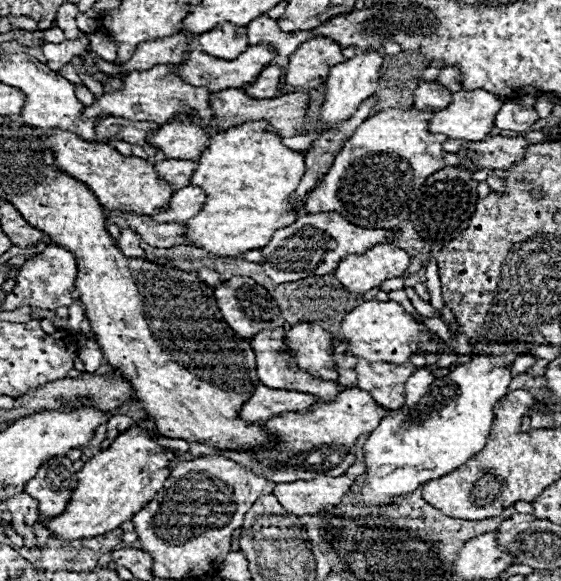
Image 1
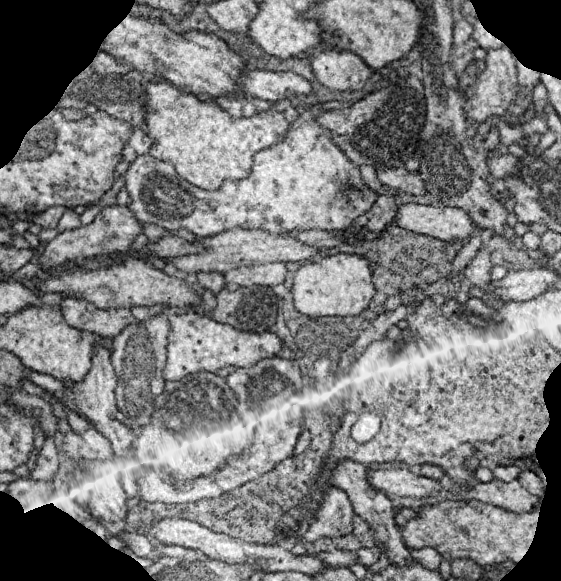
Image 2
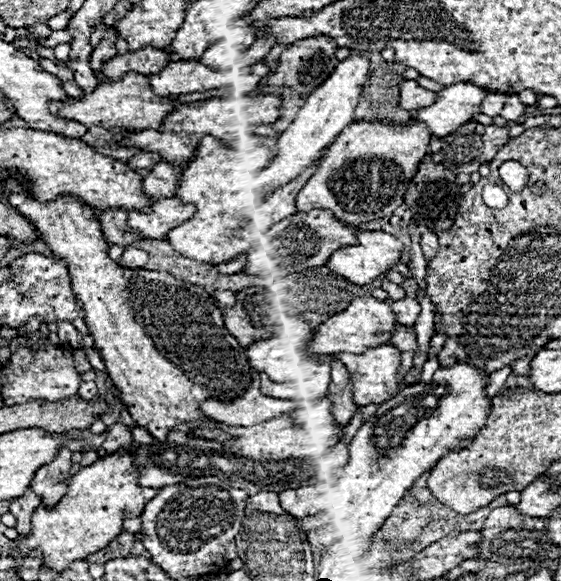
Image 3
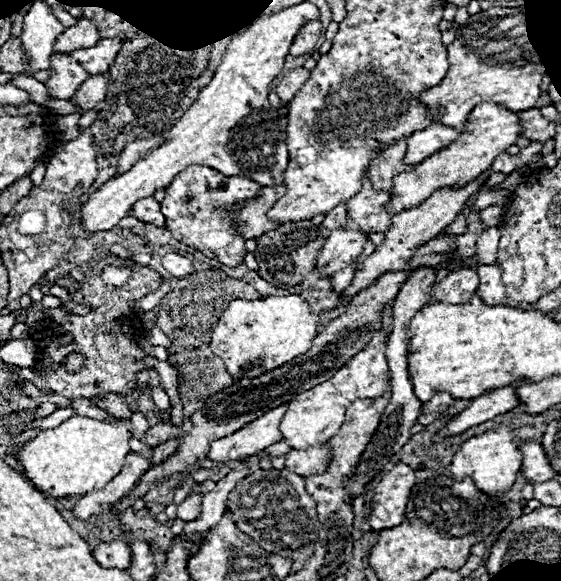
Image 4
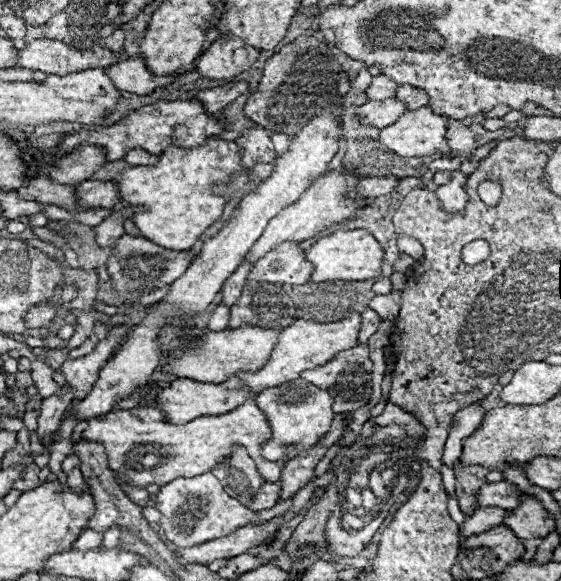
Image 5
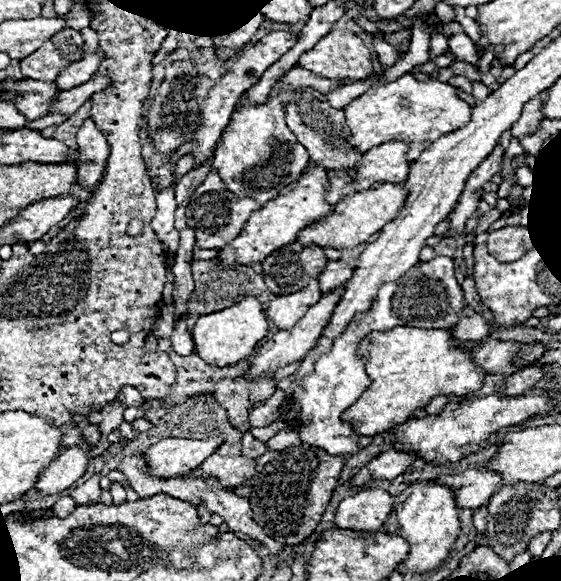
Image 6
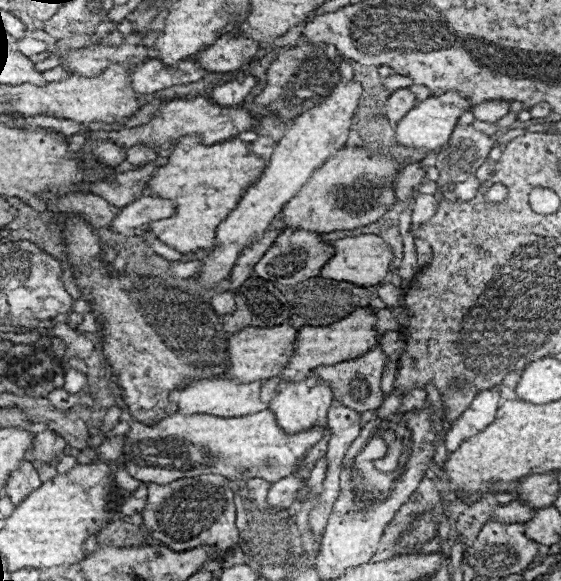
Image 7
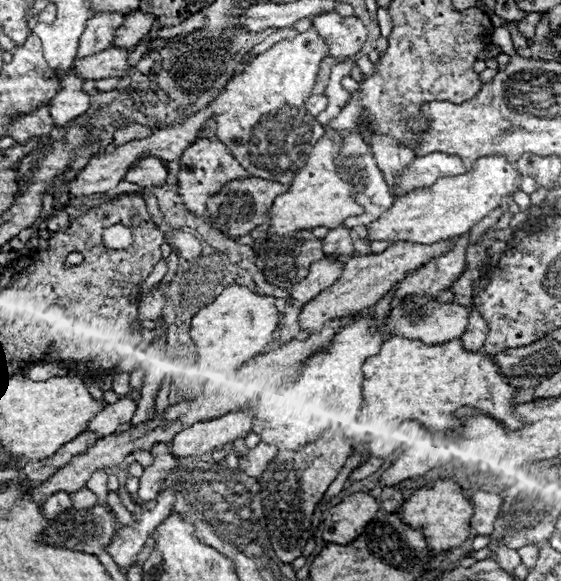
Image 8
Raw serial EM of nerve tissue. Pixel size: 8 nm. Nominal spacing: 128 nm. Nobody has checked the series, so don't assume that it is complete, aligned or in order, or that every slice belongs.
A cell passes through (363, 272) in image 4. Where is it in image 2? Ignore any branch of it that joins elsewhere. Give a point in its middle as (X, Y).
(234, 249)

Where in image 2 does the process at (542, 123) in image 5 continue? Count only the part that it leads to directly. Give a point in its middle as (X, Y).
(524, 286)

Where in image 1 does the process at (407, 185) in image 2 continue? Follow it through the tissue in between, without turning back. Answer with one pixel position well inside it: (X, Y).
(431, 96)

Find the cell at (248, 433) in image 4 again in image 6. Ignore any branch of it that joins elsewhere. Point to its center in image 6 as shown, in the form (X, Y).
(175, 456)

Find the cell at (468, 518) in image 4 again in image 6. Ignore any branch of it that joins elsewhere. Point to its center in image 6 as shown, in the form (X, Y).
(343, 565)

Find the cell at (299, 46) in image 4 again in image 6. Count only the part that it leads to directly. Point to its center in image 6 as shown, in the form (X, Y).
(288, 4)

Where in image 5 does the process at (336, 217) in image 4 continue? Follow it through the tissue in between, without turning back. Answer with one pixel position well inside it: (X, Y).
(234, 285)

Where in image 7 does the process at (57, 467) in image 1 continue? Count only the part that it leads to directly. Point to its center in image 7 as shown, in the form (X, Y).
(49, 446)

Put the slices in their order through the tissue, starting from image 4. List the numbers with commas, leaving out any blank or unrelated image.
4, 8, 2, 6, 5, 7, 3, 1

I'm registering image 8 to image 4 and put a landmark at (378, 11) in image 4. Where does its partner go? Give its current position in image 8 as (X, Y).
(429, 35)

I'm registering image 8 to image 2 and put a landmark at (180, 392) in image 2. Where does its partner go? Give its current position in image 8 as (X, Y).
(299, 154)

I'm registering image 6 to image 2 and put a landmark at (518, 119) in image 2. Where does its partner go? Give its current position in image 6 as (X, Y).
(196, 578)

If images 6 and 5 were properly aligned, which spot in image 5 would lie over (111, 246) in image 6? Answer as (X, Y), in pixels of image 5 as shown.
(444, 354)

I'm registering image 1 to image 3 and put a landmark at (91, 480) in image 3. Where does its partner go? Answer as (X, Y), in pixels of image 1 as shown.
(89, 472)

